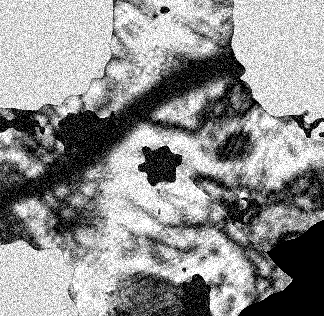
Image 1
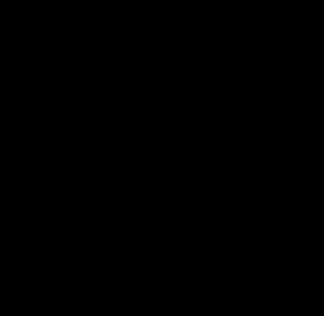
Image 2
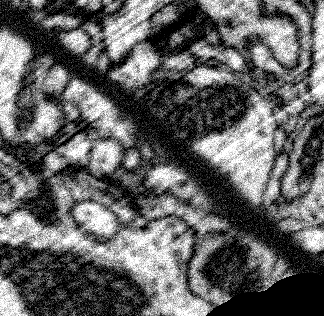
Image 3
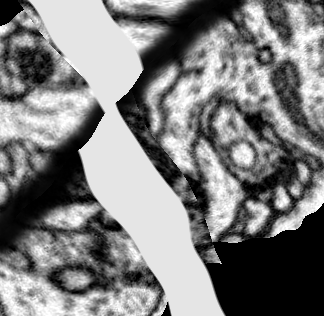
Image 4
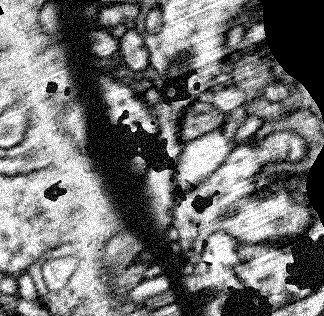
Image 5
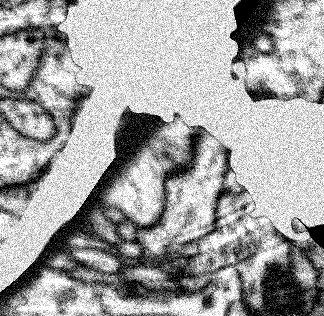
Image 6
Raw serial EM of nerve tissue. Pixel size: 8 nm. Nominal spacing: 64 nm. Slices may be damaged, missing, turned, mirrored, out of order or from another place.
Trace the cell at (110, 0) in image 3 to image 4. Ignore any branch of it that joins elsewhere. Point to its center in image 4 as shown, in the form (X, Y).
(258, 214)

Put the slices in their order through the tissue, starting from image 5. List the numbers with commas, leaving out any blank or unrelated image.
5, 6, 1, 4, 3

